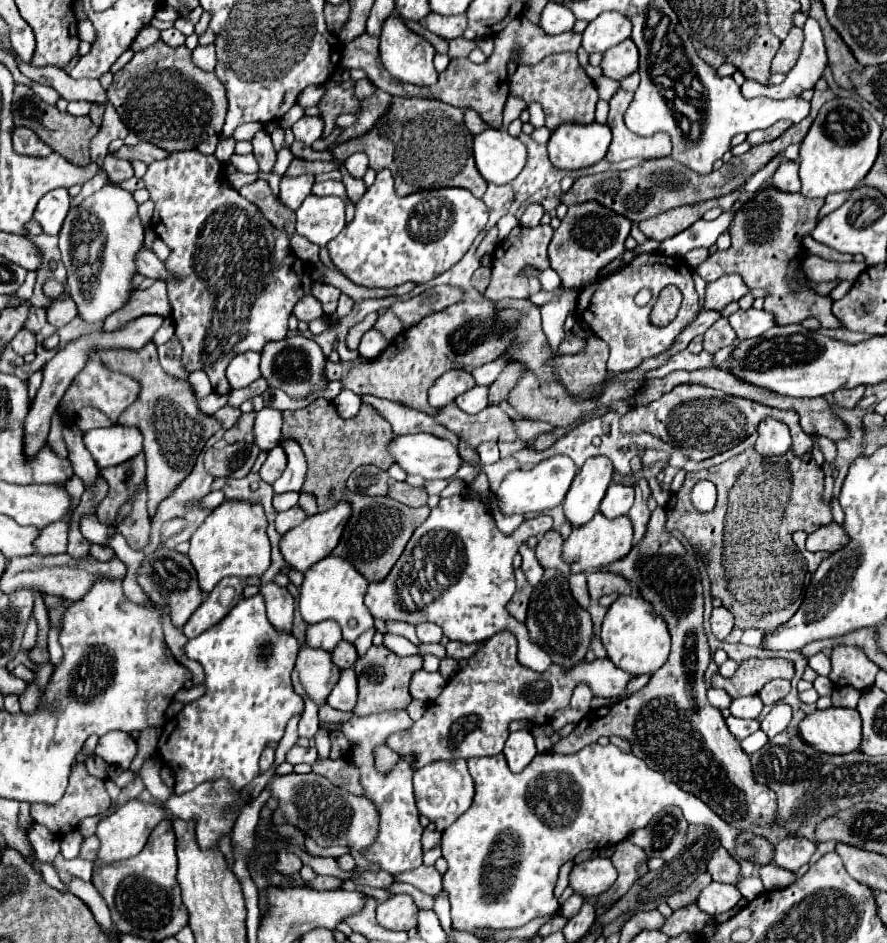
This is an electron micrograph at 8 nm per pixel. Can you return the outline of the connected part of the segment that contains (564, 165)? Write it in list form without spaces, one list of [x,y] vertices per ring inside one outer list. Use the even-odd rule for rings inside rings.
[[[563,122],[551,132],[547,150],[559,170],[579,170],[603,160],[609,142],[611,130],[607,124]]]

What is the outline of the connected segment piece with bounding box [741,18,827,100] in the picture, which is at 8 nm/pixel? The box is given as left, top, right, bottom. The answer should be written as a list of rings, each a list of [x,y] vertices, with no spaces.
[[[807,18],[803,32],[805,32],[803,52],[799,56],[795,68],[787,74],[785,82],[781,82],[779,86],[763,86],[759,82],[745,80],[745,84],[741,86],[741,92],[745,98],[767,96],[773,100],[783,100],[783,98],[799,96],[803,90],[815,86],[815,82],[821,78],[821,74],[827,66],[823,34],[821,34],[821,26],[815,22],[815,18]]]

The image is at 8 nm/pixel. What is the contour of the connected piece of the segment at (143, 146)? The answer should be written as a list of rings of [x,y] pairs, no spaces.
[[[141,142],[141,144],[137,144],[135,148],[127,148],[127,146],[123,146],[115,156],[117,156],[117,158],[125,158],[125,160],[133,160],[133,158],[135,158],[135,160],[143,160],[143,162],[151,164],[153,160],[169,158],[171,152],[161,150],[161,148],[157,148],[157,146],[149,144],[149,142]]]

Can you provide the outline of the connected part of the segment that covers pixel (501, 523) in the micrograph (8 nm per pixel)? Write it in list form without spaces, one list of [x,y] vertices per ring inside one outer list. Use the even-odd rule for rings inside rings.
[[[495,510],[495,524],[503,534],[513,534],[513,530],[517,530],[523,524],[523,520],[525,520],[523,516],[517,516],[517,514],[503,516],[501,510]]]

